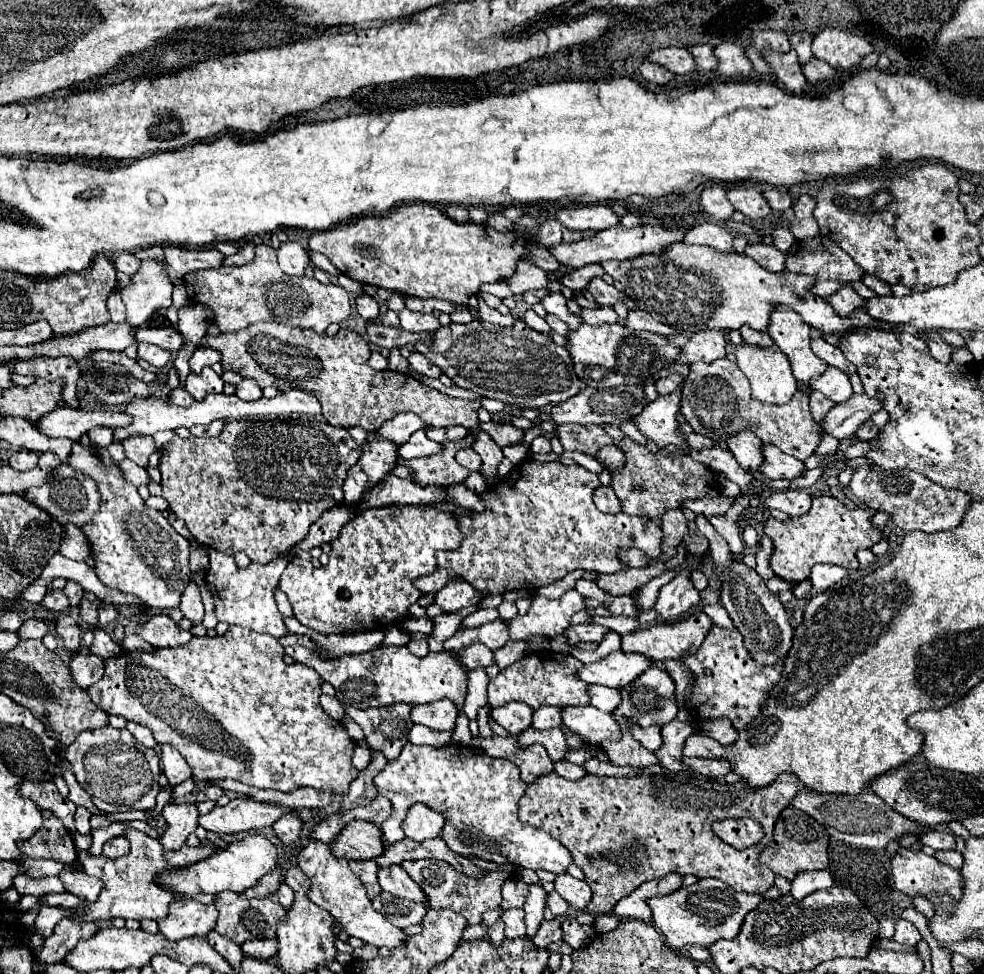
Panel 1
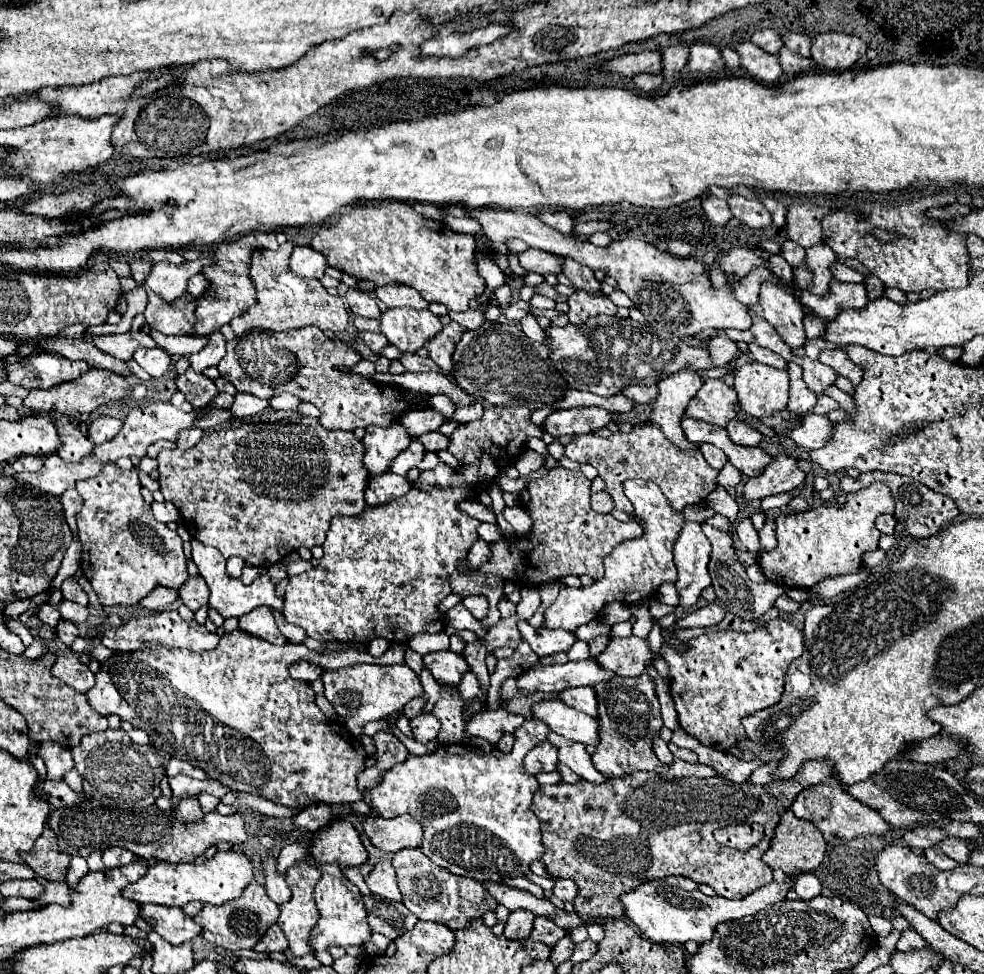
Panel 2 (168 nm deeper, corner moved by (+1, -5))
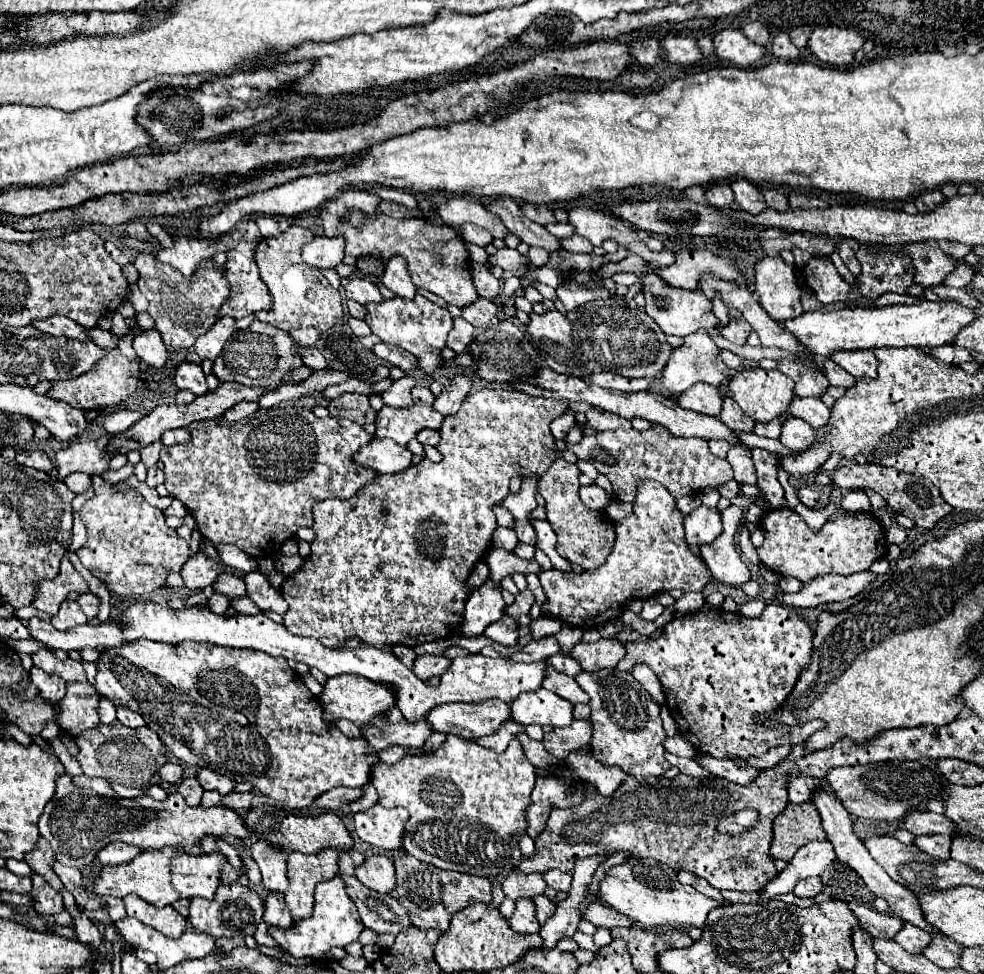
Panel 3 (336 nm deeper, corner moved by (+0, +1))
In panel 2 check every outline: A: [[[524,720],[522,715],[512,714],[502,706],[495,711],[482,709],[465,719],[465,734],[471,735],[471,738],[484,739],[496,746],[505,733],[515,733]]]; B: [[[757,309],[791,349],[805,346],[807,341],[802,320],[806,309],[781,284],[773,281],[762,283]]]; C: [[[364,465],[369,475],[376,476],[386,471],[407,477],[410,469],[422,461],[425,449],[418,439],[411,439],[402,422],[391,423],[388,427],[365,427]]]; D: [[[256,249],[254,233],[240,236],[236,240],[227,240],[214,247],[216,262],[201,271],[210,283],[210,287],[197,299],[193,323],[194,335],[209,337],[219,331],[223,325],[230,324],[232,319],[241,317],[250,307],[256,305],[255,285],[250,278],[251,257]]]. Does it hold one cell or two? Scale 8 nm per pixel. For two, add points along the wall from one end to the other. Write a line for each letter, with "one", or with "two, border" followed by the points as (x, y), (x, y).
A: one
B: one
C: two, border (413, 439), (389, 463), (389, 469)
D: one

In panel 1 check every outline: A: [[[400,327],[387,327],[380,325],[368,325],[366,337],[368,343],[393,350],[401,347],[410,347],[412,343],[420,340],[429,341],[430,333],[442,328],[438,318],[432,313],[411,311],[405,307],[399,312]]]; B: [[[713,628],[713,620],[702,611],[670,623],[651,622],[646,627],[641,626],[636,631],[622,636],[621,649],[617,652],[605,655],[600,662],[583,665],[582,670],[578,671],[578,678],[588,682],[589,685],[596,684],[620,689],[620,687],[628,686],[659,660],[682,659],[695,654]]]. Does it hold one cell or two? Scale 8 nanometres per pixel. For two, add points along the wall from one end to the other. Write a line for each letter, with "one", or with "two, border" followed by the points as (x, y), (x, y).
A: two, border (399, 327), (409, 332), (429, 333)
B: two, border (620, 650), (642, 653), (655, 661)

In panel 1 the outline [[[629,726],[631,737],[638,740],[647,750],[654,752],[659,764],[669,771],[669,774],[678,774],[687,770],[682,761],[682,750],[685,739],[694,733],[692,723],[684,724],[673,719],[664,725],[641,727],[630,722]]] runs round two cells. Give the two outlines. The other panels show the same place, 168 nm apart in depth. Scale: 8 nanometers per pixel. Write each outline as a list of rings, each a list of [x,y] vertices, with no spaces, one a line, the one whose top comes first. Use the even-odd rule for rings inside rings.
[[[677,719],[660,725],[662,744],[654,753],[659,759],[659,764],[669,771],[669,774],[678,774],[687,770],[687,766],[682,761],[682,750],[685,739],[693,733],[692,723],[684,724]]]
[[[630,722],[629,726],[629,734],[631,734],[631,737],[638,740],[644,748],[647,748],[651,752],[655,752],[660,748],[662,744],[660,725],[641,727],[638,724]]]

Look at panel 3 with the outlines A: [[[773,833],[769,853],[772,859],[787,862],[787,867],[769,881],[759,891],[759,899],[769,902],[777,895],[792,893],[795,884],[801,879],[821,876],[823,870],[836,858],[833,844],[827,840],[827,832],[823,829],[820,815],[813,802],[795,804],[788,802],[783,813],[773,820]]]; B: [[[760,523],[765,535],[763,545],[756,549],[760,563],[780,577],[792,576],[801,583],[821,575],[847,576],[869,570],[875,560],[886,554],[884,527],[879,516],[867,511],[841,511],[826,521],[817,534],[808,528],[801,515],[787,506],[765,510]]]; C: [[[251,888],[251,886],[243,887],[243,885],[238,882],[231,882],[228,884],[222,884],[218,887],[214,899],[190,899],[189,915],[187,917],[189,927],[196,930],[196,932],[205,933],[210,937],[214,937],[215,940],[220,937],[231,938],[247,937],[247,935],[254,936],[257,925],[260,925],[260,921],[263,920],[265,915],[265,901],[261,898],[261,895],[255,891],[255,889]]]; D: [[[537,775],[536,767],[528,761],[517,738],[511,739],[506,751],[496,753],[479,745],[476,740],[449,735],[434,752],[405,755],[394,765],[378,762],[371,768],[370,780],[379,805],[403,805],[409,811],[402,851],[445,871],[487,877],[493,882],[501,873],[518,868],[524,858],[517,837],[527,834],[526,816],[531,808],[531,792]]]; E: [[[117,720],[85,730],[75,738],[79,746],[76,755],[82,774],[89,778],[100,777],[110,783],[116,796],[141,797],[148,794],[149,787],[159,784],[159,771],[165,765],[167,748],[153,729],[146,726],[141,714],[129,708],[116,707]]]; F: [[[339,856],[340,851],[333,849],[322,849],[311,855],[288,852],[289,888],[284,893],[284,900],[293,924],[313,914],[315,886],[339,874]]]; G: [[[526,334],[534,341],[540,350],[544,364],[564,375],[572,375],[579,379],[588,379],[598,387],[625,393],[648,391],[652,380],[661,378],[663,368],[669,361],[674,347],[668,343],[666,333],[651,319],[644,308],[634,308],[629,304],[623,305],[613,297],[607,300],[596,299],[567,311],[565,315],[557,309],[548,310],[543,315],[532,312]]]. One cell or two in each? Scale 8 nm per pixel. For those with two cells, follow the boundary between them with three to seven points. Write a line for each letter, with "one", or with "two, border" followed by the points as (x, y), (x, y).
A: two, border (826, 840), (815, 840), (803, 844), (794, 853), (788, 864)
B: one
C: one
D: one
E: two, border (117, 720), (130, 728), (145, 726)
F: one
G: two, border (588, 379), (595, 371), (610, 370), (623, 376), (644, 377), (651, 381)

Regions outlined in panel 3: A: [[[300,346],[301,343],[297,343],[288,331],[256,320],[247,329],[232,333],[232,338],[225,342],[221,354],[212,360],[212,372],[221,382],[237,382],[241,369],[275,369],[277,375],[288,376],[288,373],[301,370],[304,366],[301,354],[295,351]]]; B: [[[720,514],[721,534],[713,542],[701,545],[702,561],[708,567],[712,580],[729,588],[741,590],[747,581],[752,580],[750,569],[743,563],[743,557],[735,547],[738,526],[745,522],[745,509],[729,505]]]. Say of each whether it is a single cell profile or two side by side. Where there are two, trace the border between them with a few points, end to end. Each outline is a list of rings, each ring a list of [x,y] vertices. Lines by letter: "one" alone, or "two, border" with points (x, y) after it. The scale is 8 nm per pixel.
A: one
B: one

